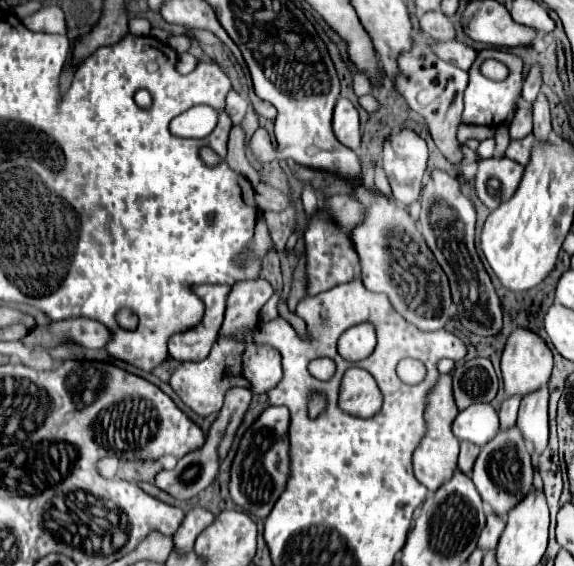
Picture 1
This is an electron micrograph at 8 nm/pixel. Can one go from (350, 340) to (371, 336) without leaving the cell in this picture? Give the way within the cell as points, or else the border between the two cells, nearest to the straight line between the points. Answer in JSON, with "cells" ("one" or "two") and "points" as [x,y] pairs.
{"cells":"one","points":[[364,343]]}

